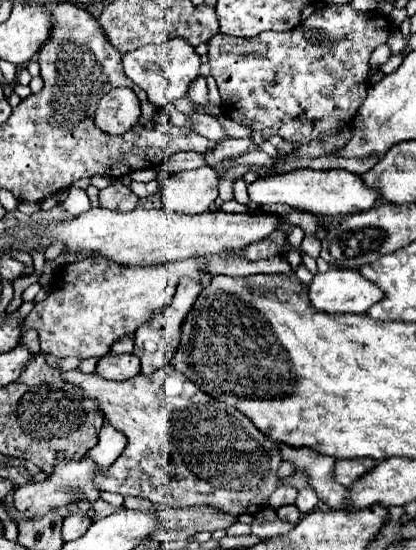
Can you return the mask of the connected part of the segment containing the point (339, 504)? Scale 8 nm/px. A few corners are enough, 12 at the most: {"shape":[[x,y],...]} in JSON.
{"shape":[[277,446],[281,458],[307,474],[331,510],[345,506],[347,488],[333,480],[335,458]]}

